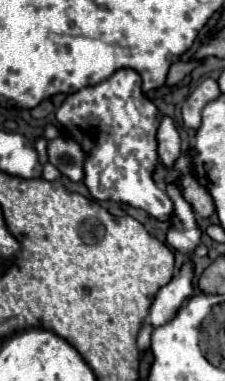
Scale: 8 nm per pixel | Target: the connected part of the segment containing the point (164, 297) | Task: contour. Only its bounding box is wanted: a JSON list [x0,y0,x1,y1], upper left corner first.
[149,263,193,327]

